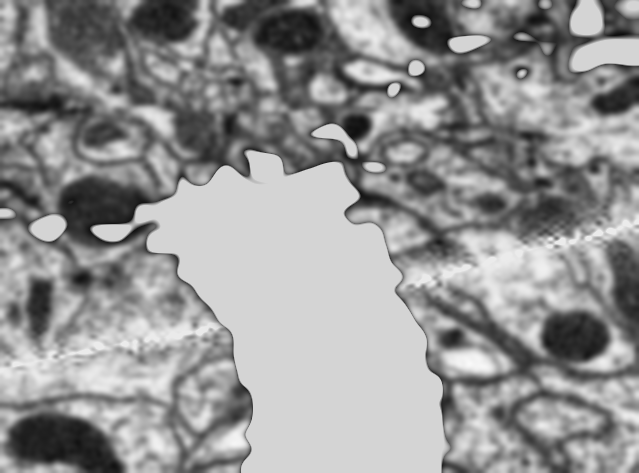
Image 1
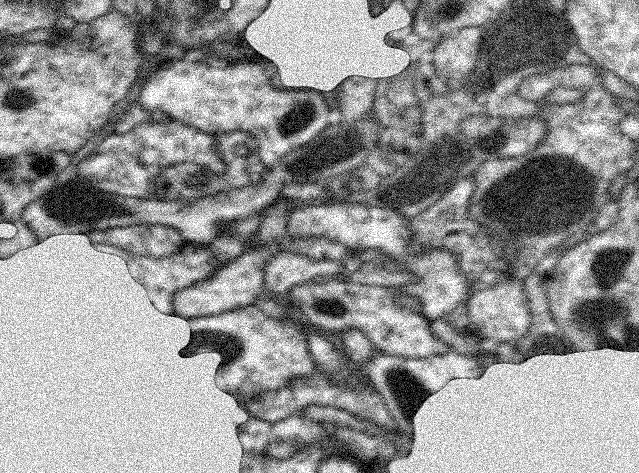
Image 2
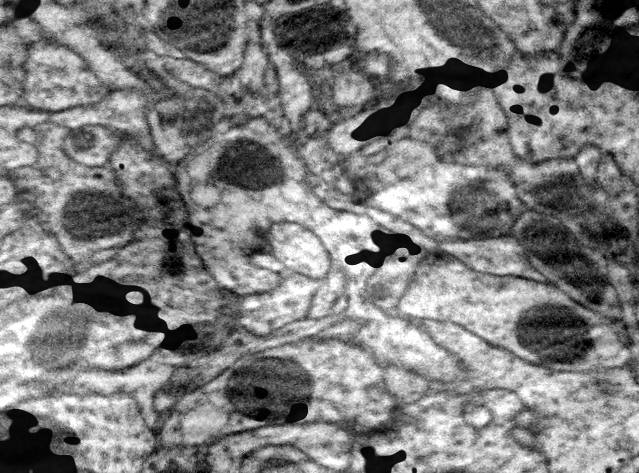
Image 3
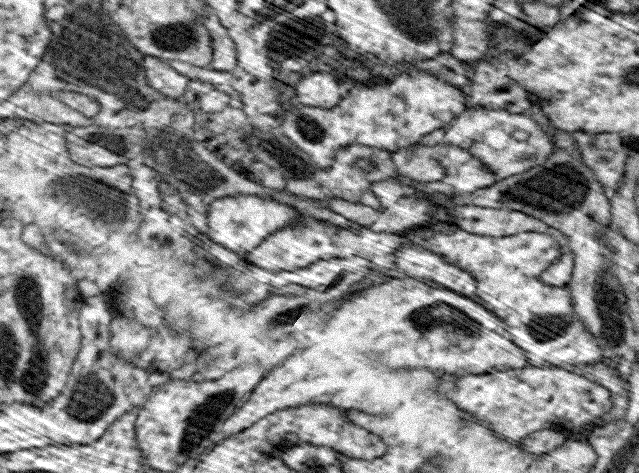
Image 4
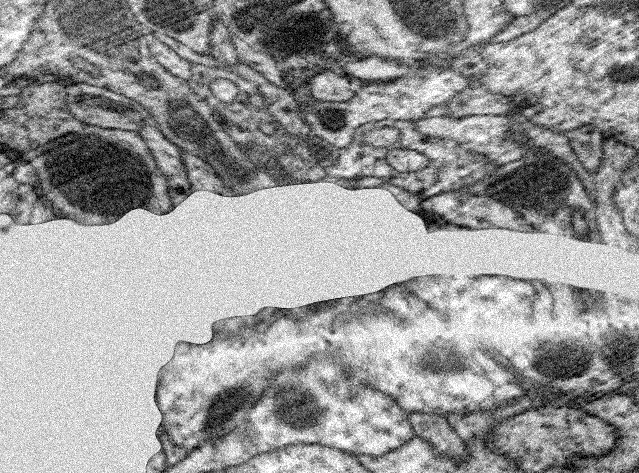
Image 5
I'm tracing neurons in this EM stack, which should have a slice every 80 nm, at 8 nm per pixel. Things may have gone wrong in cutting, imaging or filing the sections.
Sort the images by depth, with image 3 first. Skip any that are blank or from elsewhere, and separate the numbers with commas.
3, 1, 5, 4, 2

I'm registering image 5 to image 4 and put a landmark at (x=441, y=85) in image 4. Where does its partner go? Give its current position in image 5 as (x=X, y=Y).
(x=453, y=68)

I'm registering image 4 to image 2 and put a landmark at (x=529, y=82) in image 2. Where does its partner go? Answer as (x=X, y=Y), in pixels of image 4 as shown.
(x=91, y=101)

